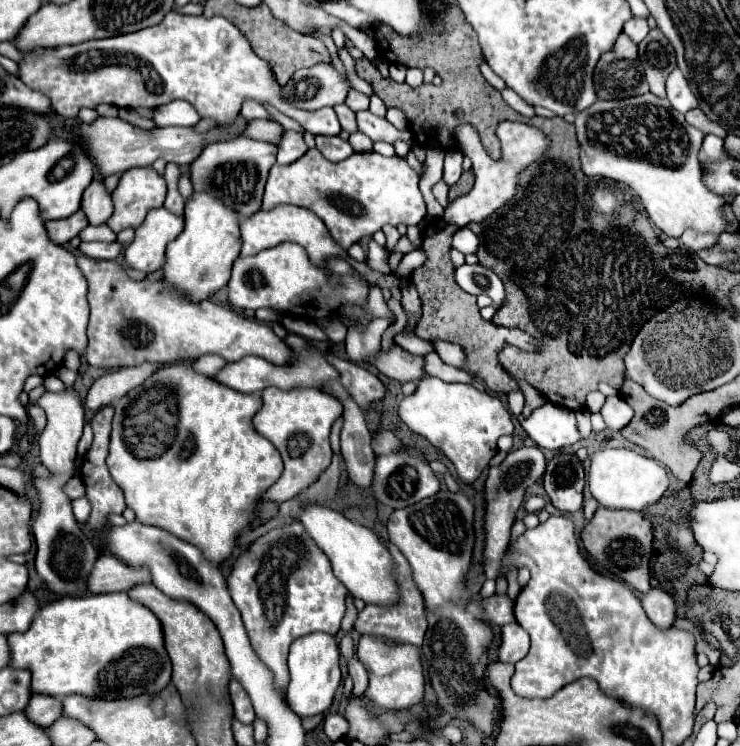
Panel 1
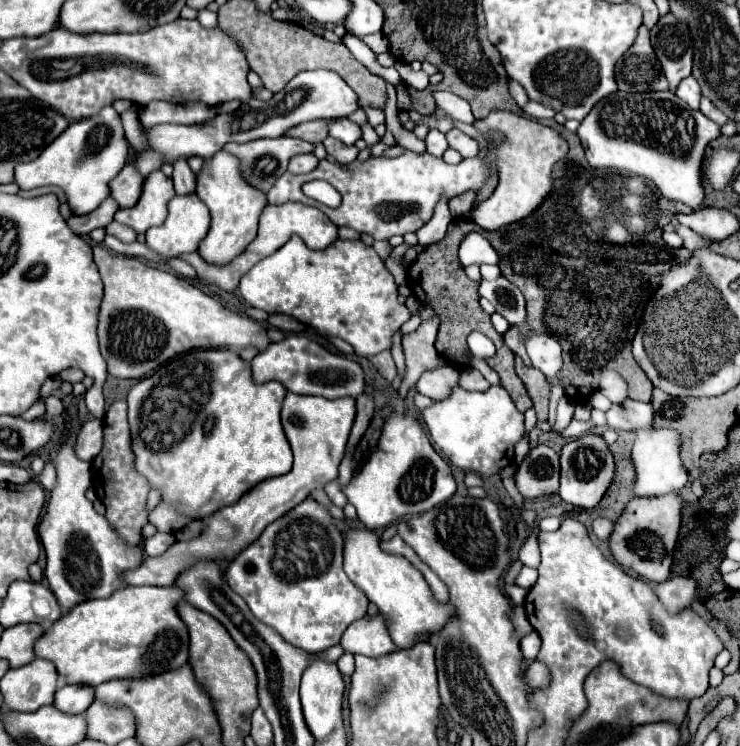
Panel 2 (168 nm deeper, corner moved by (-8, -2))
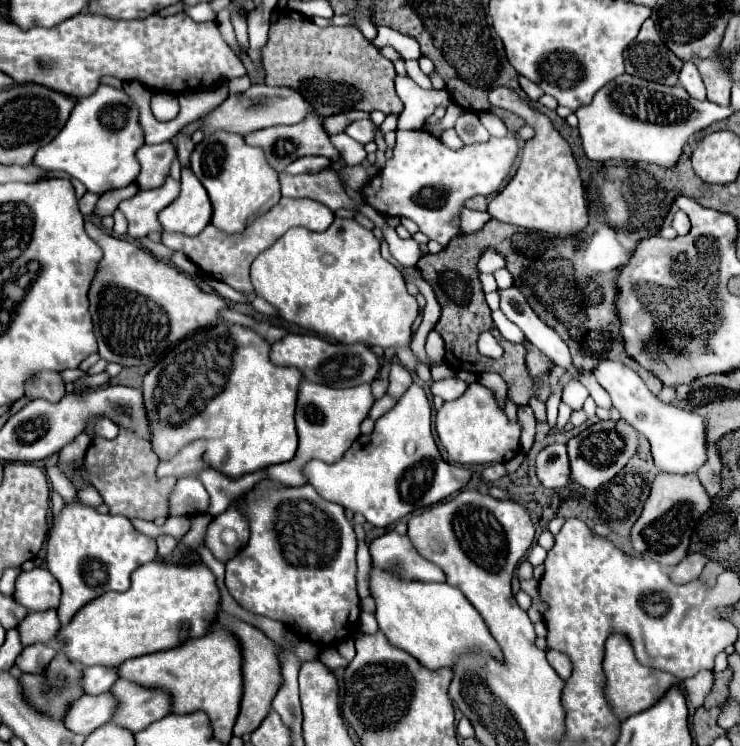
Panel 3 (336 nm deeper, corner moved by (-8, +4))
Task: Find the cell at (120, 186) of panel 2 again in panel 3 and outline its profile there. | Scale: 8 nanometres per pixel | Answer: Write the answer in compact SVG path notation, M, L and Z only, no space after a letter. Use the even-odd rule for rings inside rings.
M163 142L155 146L141 146L137 152L137 158L141 162L141 172L137 176L137 184L141 190L145 188L157 188L165 182L169 176L169 168L173 160L177 158L177 148L173 142Z

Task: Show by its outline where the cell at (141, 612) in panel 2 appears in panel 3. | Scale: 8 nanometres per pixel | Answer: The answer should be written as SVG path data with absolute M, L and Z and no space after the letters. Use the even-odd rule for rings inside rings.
M153 560L133 572L129 590L105 592L81 608L73 622L59 630L57 646L69 660L85 666L119 666L137 656L175 648L187 638L205 636L219 614L219 600L215 574L205 564Z

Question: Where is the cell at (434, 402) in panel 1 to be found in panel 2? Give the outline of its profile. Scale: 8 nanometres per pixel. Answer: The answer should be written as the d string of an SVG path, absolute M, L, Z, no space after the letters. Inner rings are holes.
M455 386L449 398L435 402L419 414L433 442L451 464L465 472L475 472L481 478L499 474L513 464L513 444L525 434L523 414L515 408L507 390L501 386L491 386L487 392L467 392Z

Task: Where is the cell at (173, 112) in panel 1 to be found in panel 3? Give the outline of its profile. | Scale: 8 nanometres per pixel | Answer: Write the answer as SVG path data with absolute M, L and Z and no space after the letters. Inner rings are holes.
M153 92L151 110L153 110L153 116L155 116L159 122L173 120L173 118L179 114L177 96L171 94L171 92Z

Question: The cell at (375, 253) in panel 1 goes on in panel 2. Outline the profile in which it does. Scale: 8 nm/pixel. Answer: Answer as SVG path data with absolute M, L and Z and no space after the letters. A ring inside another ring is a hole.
M293 236L275 254L257 262L241 278L237 292L253 308L287 314L325 336L343 338L359 356L391 348L393 332L409 320L407 306L397 300L393 276L377 252L361 240L335 240L325 250L309 250L299 236Z

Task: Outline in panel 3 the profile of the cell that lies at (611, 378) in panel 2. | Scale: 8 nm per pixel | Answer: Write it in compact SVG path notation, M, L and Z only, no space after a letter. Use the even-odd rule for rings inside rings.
M601 360L593 374L597 382L609 392L613 406L621 412L621 418L625 418L633 428L637 428L639 434L643 434L653 448L653 460L661 472L673 472L673 474L687 474L697 472L705 460L707 460L707 440L705 440L705 420L703 416L677 408L675 404L661 402L645 382L627 366L613 362L613 360Z

